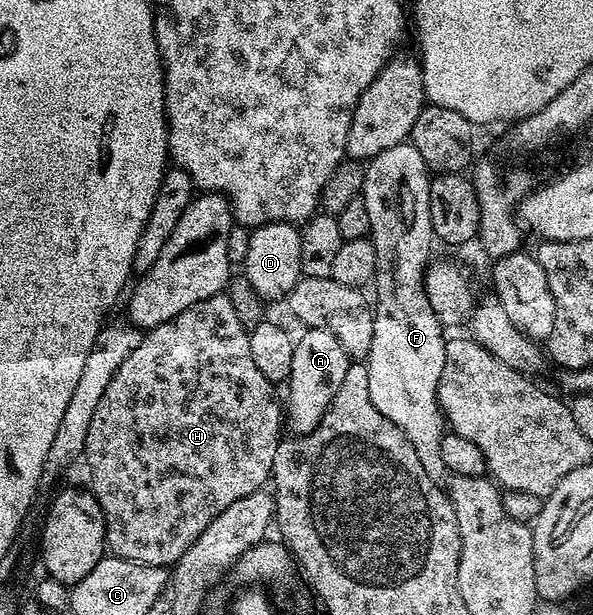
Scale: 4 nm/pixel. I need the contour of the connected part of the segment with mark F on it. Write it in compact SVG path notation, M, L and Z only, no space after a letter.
M408 141L395 145L383 153L379 153L374 159L368 160L365 168L365 189L363 198L367 205L367 217L371 217L369 235L375 245L375 269L377 270L377 278L375 280L375 288L377 287L377 303L375 299L373 336L371 337L371 349L367 356L367 366L369 368L369 372L367 373L367 389L371 389L371 403L375 405L375 409L379 409L379 413L383 413L383 417L387 417L387 421L394 423L396 427L409 438L411 445L415 449L415 453L419 453L419 461L423 461L423 469L427 469L427 473L433 479L441 481L444 480L447 475L443 465L442 454L440 453L440 442L443 441L447 432L447 424L444 415L441 414L441 407L437 404L437 386L439 385L439 377L443 373L447 335L441 332L444 331L443 325L439 321L435 309L431 309L431 301L427 301L427 293L425 292L425 269L431 262L431 256L429 256L429 254L433 251L433 243L435 244L433 226L431 225L431 205L429 204L430 182L431 172L429 168L425 166L423 157L419 157L419 149L415 149L412 143Z

